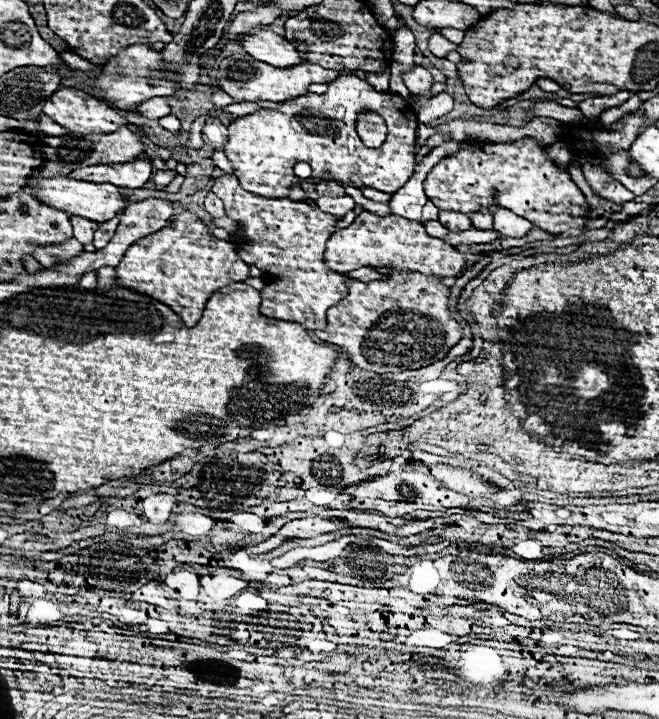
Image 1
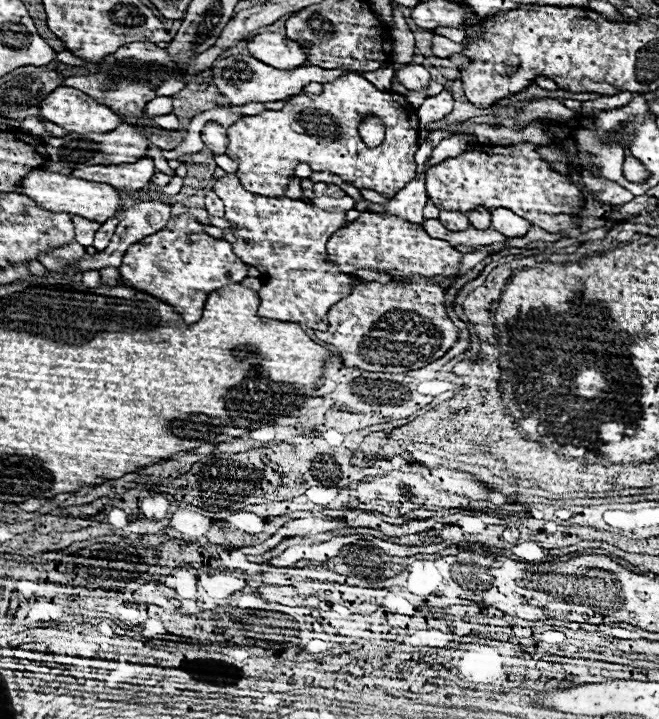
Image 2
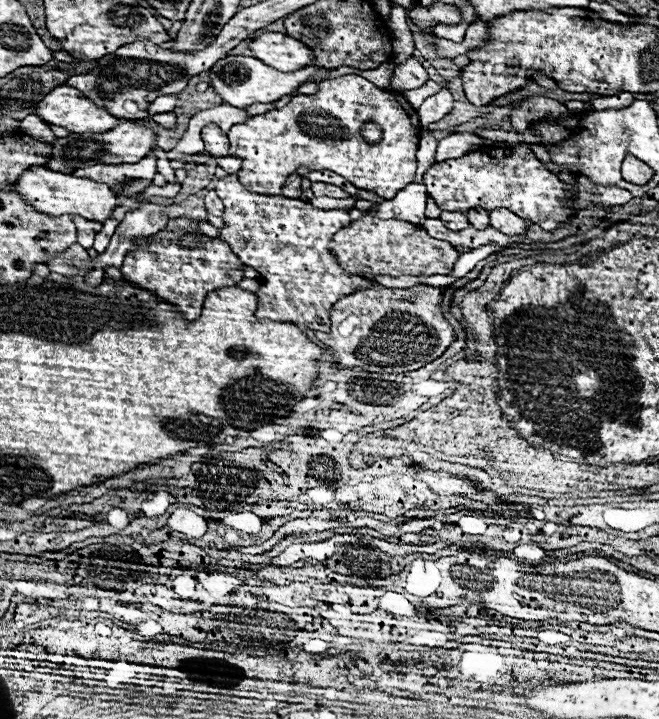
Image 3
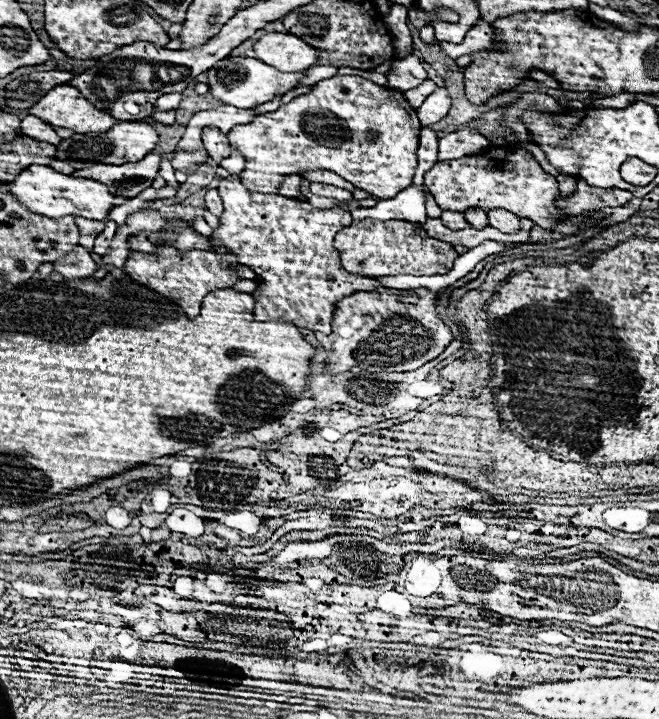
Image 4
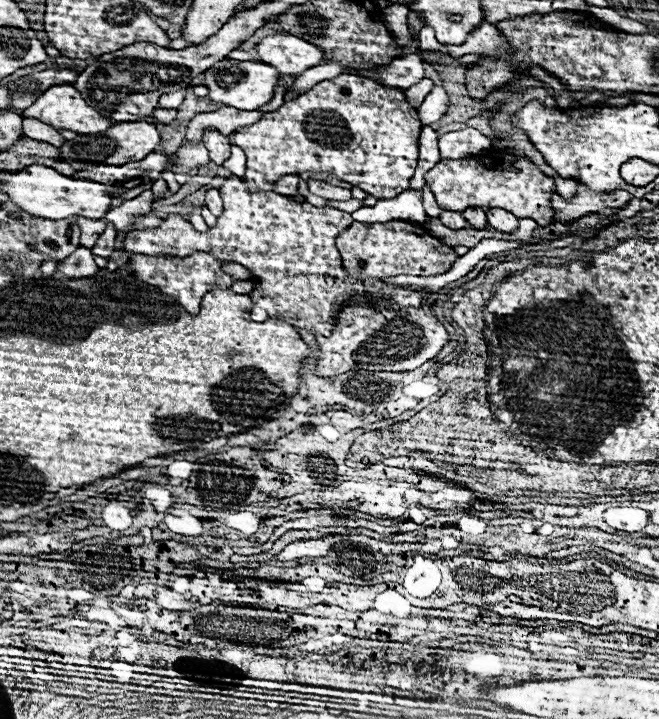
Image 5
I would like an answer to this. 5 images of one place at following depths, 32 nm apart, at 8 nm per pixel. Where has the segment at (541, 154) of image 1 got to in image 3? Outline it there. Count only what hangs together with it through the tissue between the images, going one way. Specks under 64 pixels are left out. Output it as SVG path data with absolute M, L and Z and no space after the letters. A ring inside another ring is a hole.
M530 144L506 148L482 146L480 150L468 152L460 158L432 164L424 174L424 184L428 188L428 196L436 202L436 206L440 206L440 210L468 212L472 208L484 208L490 212L496 208L508 208L548 232L570 224L574 216L570 208L574 202L572 198L578 194L574 186L564 184L558 174L546 170L546 166L532 152Z

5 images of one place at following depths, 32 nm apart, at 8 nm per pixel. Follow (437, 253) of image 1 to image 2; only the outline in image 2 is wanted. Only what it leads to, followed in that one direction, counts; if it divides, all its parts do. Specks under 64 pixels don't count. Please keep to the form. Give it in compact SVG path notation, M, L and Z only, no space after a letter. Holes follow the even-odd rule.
M362 212L354 222L346 228L340 228L332 234L326 244L328 260L340 268L344 274L352 274L358 268L368 268L376 272L388 272L390 276L408 276L408 274L424 274L424 276L456 276L462 260L462 252L452 248L444 240L430 238L422 224L412 224L402 218L384 218L372 212Z

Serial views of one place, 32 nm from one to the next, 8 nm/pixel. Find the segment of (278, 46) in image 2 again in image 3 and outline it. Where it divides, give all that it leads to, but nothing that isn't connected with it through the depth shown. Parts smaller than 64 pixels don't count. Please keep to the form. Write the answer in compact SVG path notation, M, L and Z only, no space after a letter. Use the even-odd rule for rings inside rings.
M264 32L250 42L250 50L254 58L282 72L300 70L312 64L312 50L308 50L302 42L278 32Z

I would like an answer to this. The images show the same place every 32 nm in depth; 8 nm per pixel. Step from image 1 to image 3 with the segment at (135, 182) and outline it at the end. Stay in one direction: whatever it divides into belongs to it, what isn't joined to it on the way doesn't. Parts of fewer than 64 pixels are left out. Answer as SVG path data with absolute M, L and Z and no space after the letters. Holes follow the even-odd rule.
M146 156L136 164L94 164L88 168L78 168L72 174L108 184L116 194L134 196L152 184L156 174L156 158Z

